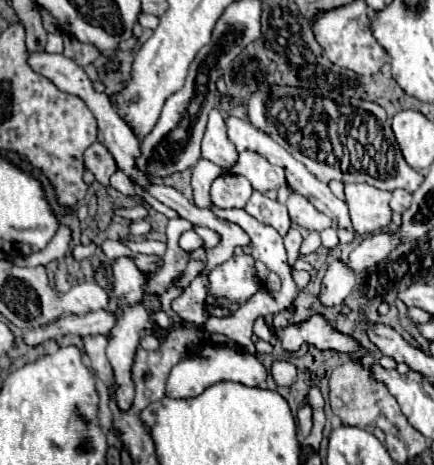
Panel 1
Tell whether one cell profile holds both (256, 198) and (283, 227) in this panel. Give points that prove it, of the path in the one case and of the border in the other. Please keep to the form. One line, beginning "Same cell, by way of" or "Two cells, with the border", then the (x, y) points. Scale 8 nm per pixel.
Same cell, by way of (266, 201)

